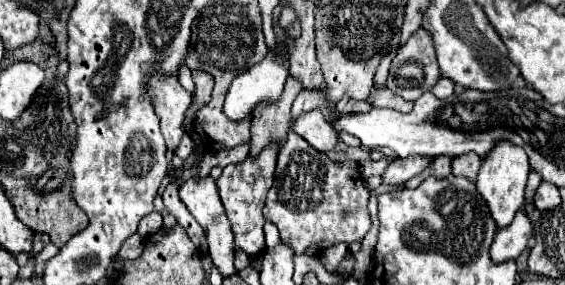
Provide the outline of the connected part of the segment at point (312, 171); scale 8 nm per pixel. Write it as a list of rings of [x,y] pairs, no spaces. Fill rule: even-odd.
[[[291,130],[279,150],[275,184],[267,194],[263,216],[279,228],[281,238],[289,242],[297,254],[303,254],[321,234],[367,234],[371,228],[367,198],[369,190],[357,162],[333,162]],[[345,208],[353,208],[347,218],[341,216]]]

